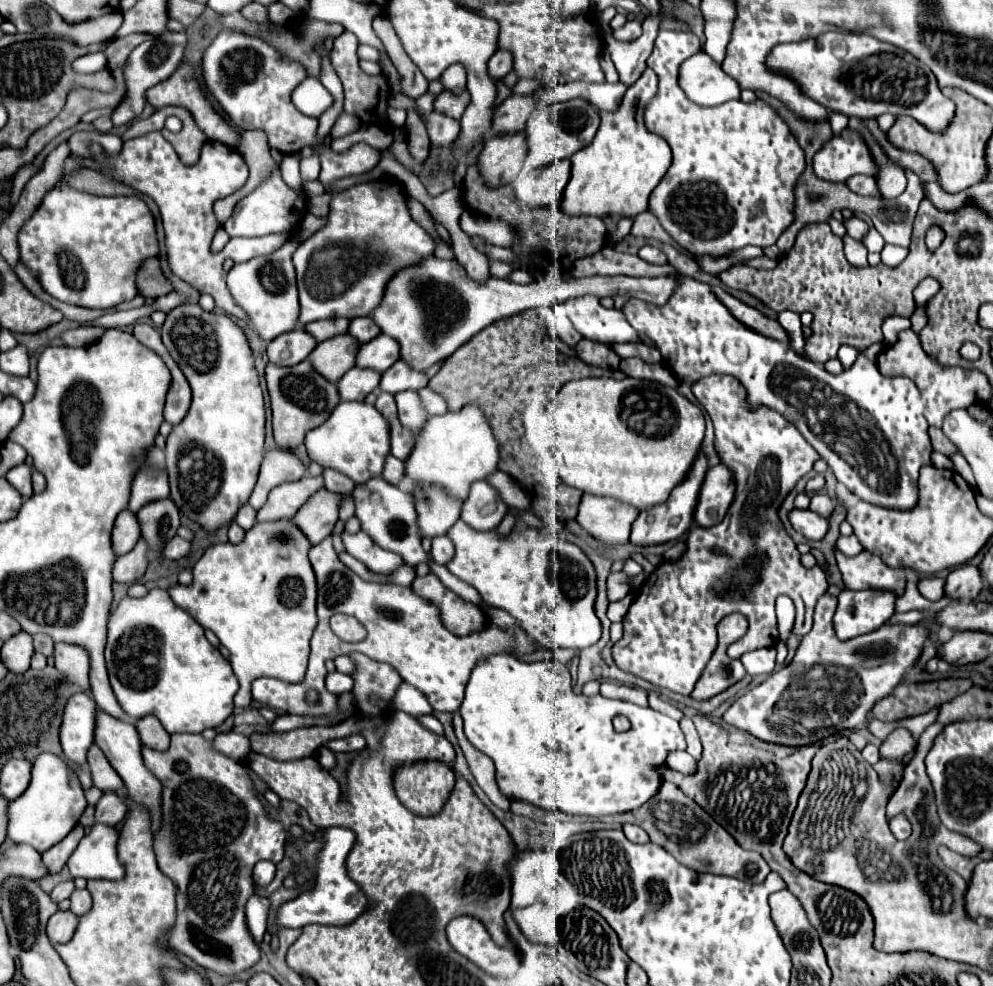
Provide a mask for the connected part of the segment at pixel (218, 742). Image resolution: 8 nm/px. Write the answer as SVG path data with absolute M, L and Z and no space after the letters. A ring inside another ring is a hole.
M227 732L227 734L217 734L213 740L213 748L227 754L229 758L243 760L251 752L249 748L249 738L237 732Z

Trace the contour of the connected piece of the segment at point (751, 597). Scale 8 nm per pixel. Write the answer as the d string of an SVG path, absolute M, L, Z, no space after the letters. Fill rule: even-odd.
M711 374L693 384L693 394L699 400L699 404L707 410L707 414L713 420L715 426L715 448L723 464L727 464L733 470L735 482L737 482L737 496L723 518L721 524L715 524L711 528L699 528L693 526L687 536L687 552L675 562L661 562L641 584L641 588L635 594L635 600L629 608L629 612L623 618L623 638L613 646L613 658L615 664L631 672L635 676L641 676L655 686L669 688L679 694L691 694L695 682L703 674L709 658L713 656L713 650L717 648L717 622L725 618L731 612L743 612L749 620L747 634L733 642L727 648L727 654L731 658L741 658L745 652L757 650L757 648L771 648L779 640L777 632L777 618L775 618L775 600L777 596L785 594L793 600L797 618L793 626L793 634L807 634L811 630L813 622L813 608L825 590L827 590L827 576L819 566L805 568L799 562L799 552L795 548L795 542L791 536L783 530L777 508L783 502L783 498L791 492L791 488L797 484L801 476L813 470L813 464L819 460L819 454L815 448L799 434L799 430L785 420L781 414L759 408L757 412L749 412L745 408L745 388L737 378L727 374ZM711 548L725 548L727 556L717 556L711 552Z

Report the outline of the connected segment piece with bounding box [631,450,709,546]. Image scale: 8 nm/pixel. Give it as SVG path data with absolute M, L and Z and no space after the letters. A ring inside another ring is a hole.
M699 450L693 466L689 468L689 474L685 476L685 480L675 486L673 494L669 494L669 498L661 504L661 506L655 506L651 510L643 510L639 514L639 518L633 522L633 530L631 530L631 542L635 546L651 546L651 544L663 544L663 542L669 542L669 540L675 540L675 538L681 538L693 524L693 514L695 514L695 508L697 508L697 498L699 498L699 490L701 490L701 484L705 480L705 472L709 468L709 462L707 462L707 456L703 450Z

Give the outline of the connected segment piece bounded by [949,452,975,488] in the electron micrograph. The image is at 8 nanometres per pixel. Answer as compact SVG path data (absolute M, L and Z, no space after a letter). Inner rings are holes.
M955 452L955 454L951 454L949 456L949 460L953 462L953 468L975 488L975 478L973 478L973 472L971 472L971 468L969 468L969 464L967 464L967 460L959 454L959 452Z

